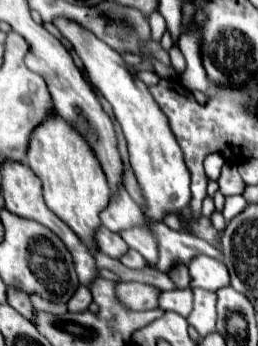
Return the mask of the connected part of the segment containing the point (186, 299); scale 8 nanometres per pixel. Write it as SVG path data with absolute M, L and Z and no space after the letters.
M174 289L164 291L160 297L160 309L176 311L182 317L188 317L192 311L192 289Z

